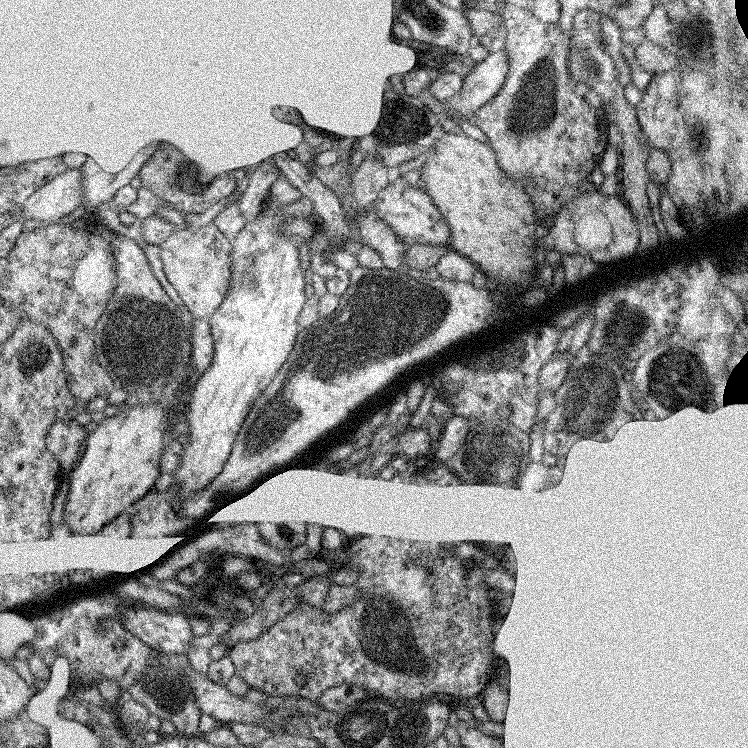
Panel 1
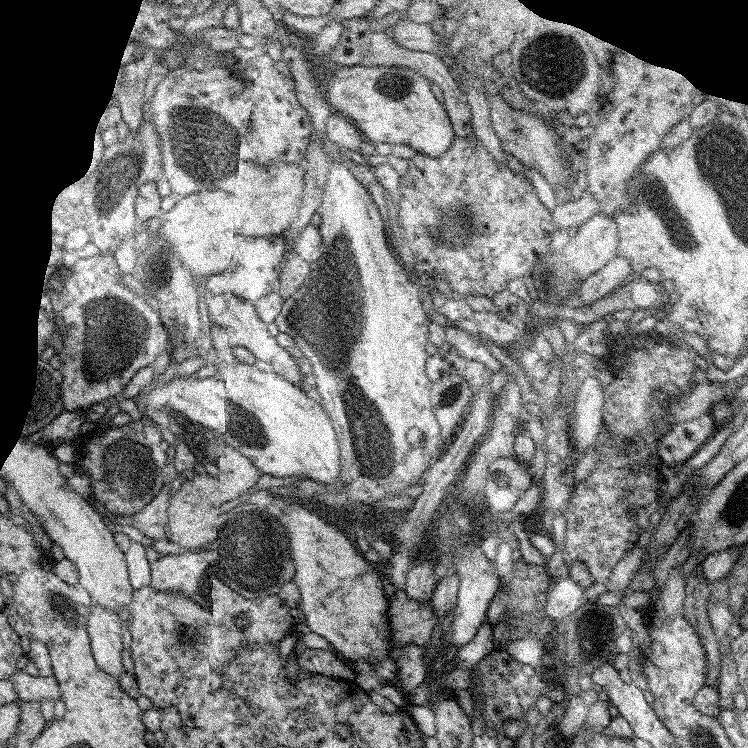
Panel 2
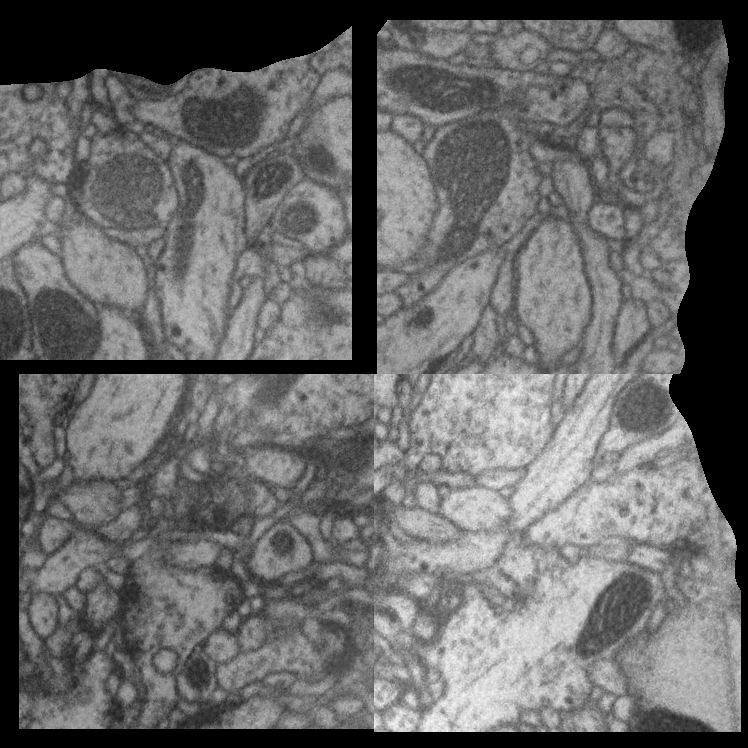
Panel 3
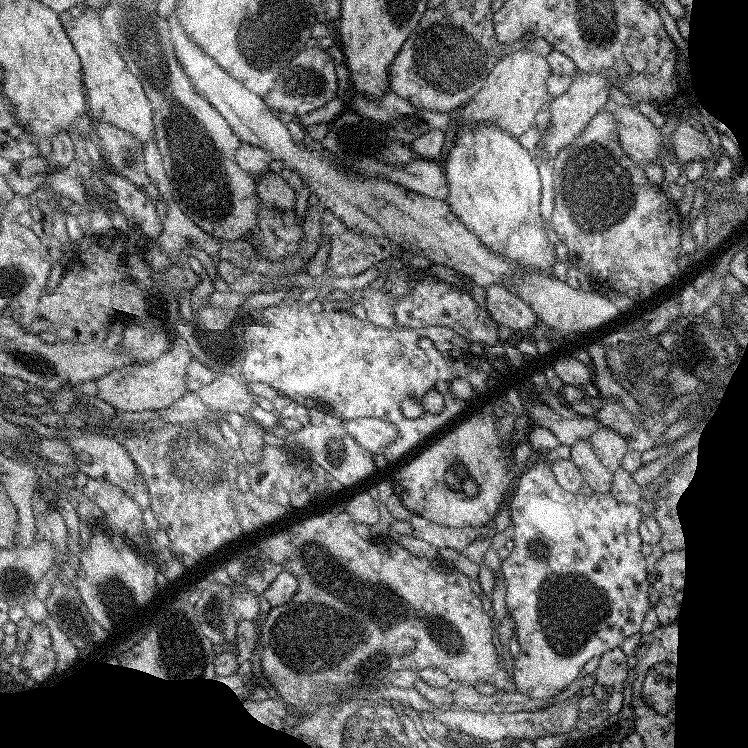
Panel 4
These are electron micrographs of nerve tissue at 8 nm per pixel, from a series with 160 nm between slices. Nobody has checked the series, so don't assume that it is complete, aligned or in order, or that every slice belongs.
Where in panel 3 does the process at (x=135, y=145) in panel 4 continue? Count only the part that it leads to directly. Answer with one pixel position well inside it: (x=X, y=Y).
(x=502, y=297)

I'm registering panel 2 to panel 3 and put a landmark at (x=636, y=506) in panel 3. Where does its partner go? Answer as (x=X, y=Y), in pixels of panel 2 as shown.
(x=640, y=131)

